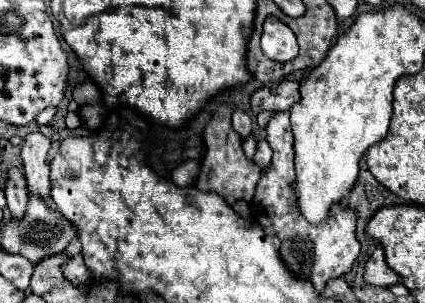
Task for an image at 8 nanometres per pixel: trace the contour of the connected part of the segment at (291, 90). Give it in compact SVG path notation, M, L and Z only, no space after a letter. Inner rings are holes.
M277 81L257 89L251 95L253 113L289 111L299 99L299 81Z

